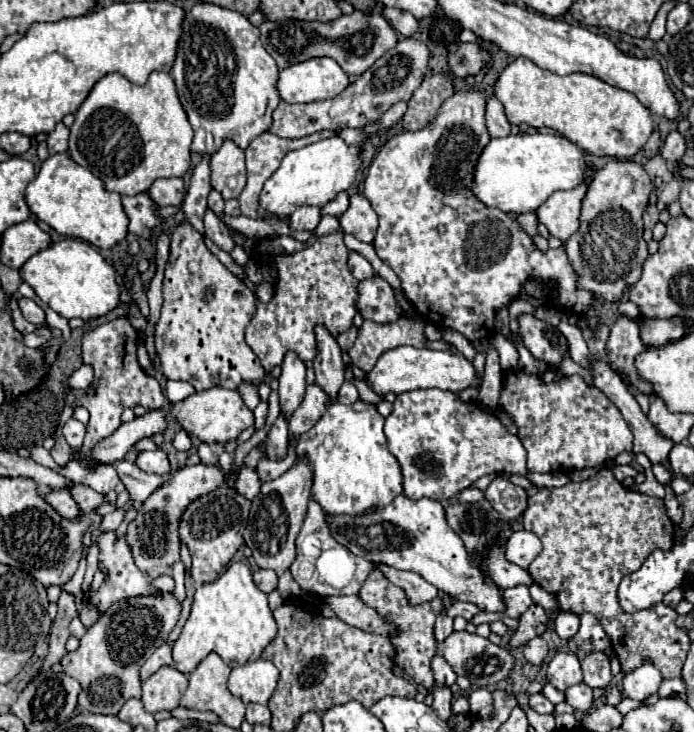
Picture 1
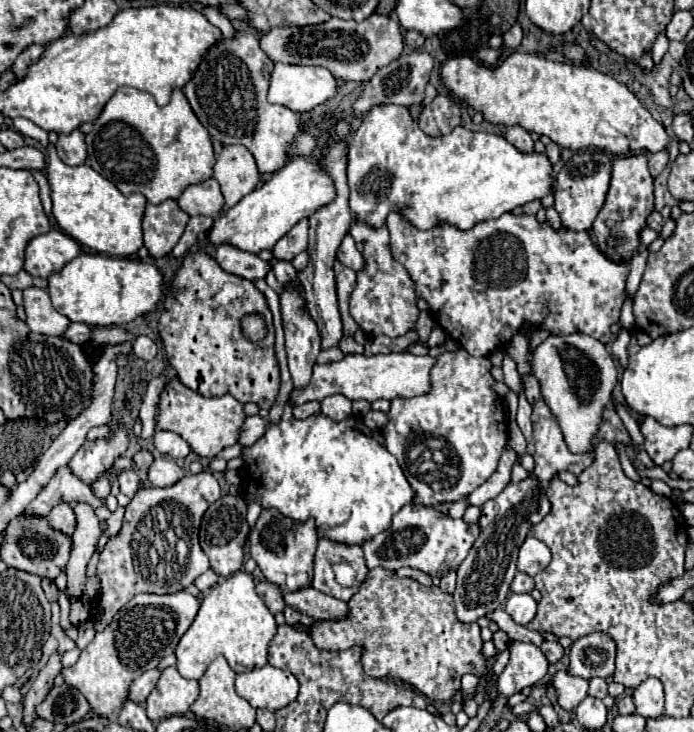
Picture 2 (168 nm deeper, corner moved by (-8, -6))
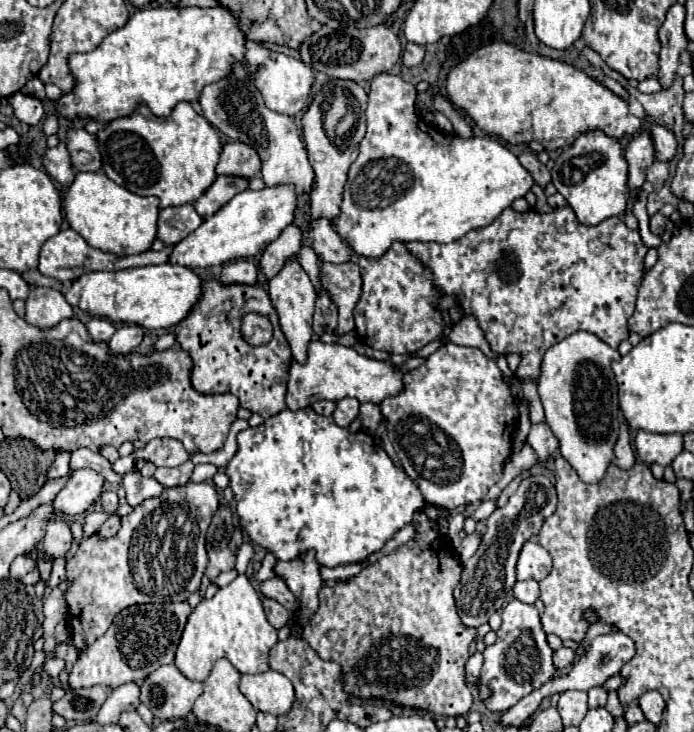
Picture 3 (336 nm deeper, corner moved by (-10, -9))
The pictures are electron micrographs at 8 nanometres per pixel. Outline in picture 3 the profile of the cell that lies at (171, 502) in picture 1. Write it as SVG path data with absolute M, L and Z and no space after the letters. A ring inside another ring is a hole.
M188 482L178 488L168 488L160 496L148 498L138 504L130 514L122 518L122 528L116 536L108 540L92 536L80 544L78 552L66 564L66 576L72 580L72 586L66 592L66 600L70 606L68 622L74 646L78 650L84 650L98 636L102 636L120 610L132 604L146 602L184 602L192 592L200 588L202 576L208 566L204 536L218 504L220 494L212 482Z

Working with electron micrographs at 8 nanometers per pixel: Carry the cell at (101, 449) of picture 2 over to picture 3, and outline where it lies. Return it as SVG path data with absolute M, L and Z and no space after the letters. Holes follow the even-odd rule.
M90 468L72 470L66 486L56 494L54 506L56 514L84 514L92 508L94 500L100 496L104 486L104 476Z

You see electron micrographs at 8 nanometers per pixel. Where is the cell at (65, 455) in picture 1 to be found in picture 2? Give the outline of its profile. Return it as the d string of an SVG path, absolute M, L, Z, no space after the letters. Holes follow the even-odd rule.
M62 467L56 471L56 475L50 479L50 483L40 491L40 495L26 507L24 515L48 517L52 507L56 507L58 503L72 503L72 501L82 501L92 507L104 505L104 501L98 499L86 483L82 483L78 477L74 477L68 467Z

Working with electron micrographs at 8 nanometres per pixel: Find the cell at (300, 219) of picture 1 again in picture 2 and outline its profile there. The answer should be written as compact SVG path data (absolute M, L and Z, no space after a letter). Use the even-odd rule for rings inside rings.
M302 219L302 223L296 223L274 247L272 255L278 261L292 261L300 251L308 247L308 221Z

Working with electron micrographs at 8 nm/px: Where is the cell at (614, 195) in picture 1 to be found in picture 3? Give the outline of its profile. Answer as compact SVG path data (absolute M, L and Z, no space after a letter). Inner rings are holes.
M638 134L630 140L626 152L628 162L628 190L630 198L636 198L642 184L646 182L646 168L654 162L654 144L650 134Z

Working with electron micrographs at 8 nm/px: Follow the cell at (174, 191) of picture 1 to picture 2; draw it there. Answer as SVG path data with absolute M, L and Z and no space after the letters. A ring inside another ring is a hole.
M212 177L200 185L190 185L182 197L178 199L178 205L188 215L210 215L218 217L224 203L222 203L222 191L218 181Z

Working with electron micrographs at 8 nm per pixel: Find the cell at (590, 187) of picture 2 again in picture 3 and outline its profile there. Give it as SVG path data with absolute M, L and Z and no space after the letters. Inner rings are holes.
M582 134L572 146L562 150L552 168L556 190L568 200L578 222L584 226L596 226L606 218L624 214L628 204L626 176L628 166L624 162L620 142L606 134Z

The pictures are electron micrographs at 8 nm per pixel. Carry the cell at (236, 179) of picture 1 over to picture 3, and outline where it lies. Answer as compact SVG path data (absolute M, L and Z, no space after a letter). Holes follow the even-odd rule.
M232 142L224 146L220 162L216 166L216 174L252 180L258 172L260 172L260 158L256 150L252 150L242 142Z

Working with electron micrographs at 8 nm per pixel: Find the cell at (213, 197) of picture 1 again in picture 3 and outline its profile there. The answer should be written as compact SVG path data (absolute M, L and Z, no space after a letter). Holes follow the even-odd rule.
M178 102L168 118L158 118L150 112L146 104L140 104L130 116L112 120L106 128L96 134L96 138L102 154L102 172L110 180L138 196L158 196L160 208L190 204L216 180L214 168L222 152L220 138L216 130L208 124L208 120L204 120L188 102Z

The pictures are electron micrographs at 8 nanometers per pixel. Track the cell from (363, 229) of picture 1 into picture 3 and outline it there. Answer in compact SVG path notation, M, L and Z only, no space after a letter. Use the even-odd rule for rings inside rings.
M394 242L380 258L358 256L358 266L362 272L362 296L354 308L354 320L356 334L364 344L376 350L386 350L388 354L414 354L442 334L442 314L432 308L432 304L440 298L432 284L432 274L426 272L426 268L416 258L412 258L412 254L408 254L402 242Z

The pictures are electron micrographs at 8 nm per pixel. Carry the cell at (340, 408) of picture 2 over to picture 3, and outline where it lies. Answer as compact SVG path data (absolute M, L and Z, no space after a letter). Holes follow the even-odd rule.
M344 398L340 402L336 402L336 410L334 410L334 422L338 426L348 426L356 416L358 416L358 408L360 408L360 402L356 402L356 398Z

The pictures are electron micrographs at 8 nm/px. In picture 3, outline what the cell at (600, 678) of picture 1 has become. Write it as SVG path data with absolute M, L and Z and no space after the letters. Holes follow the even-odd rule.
M596 686L596 688L592 688L592 690L588 690L588 706L590 708L596 708L596 706L604 706L606 704L606 698L608 698L608 694L606 694L606 690L602 688L602 686Z

